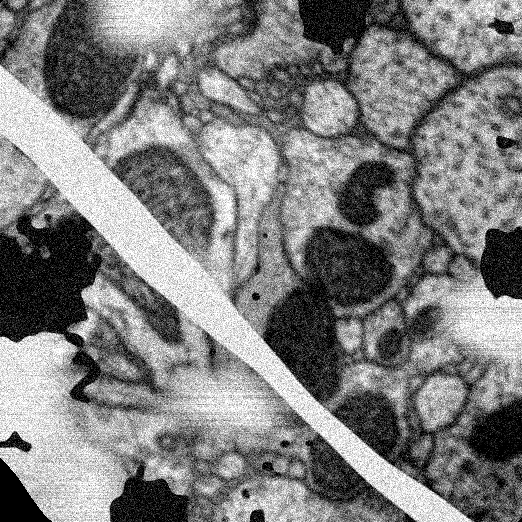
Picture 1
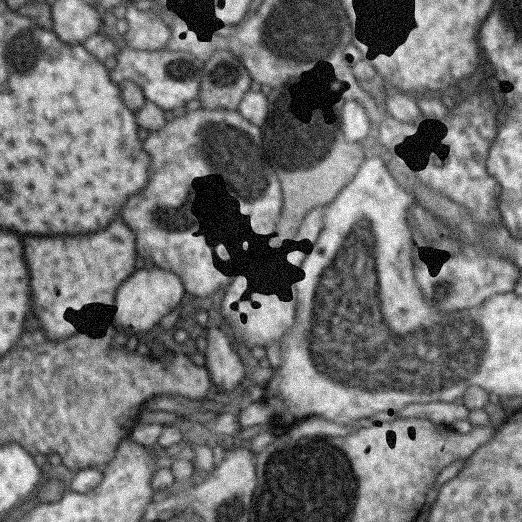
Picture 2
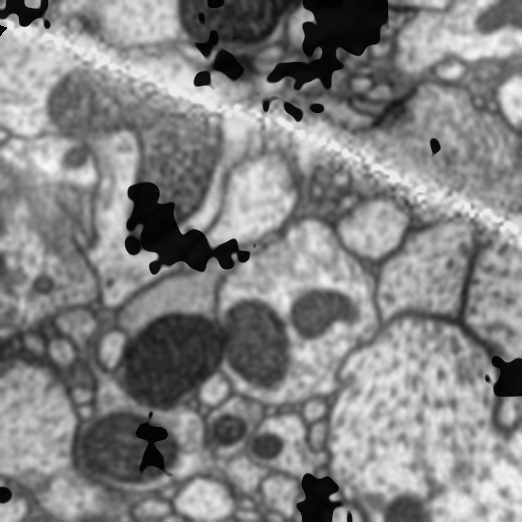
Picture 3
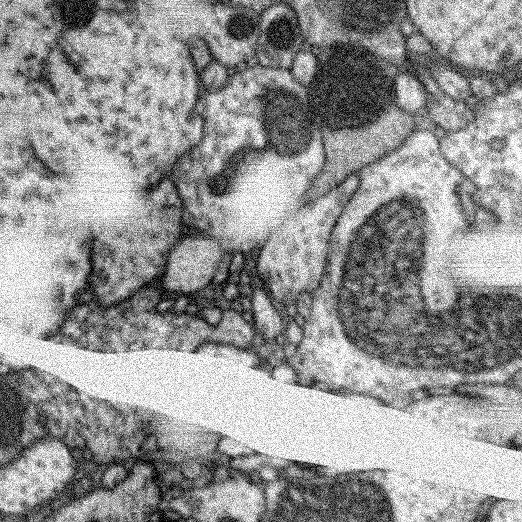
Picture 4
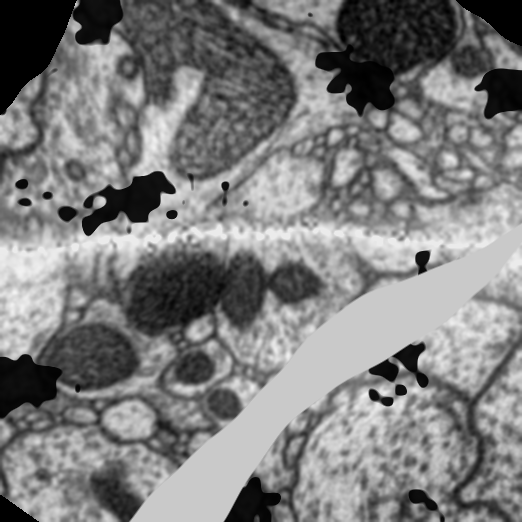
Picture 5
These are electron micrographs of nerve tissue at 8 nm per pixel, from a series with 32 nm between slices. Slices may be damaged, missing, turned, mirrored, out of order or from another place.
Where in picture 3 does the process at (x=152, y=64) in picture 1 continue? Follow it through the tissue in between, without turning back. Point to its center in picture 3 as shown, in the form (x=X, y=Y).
(x=274, y=52)

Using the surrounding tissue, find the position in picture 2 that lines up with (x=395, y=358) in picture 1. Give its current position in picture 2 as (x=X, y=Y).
(x=227, y=61)

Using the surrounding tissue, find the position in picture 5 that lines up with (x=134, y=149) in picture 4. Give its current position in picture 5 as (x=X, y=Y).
(x=399, y=410)

